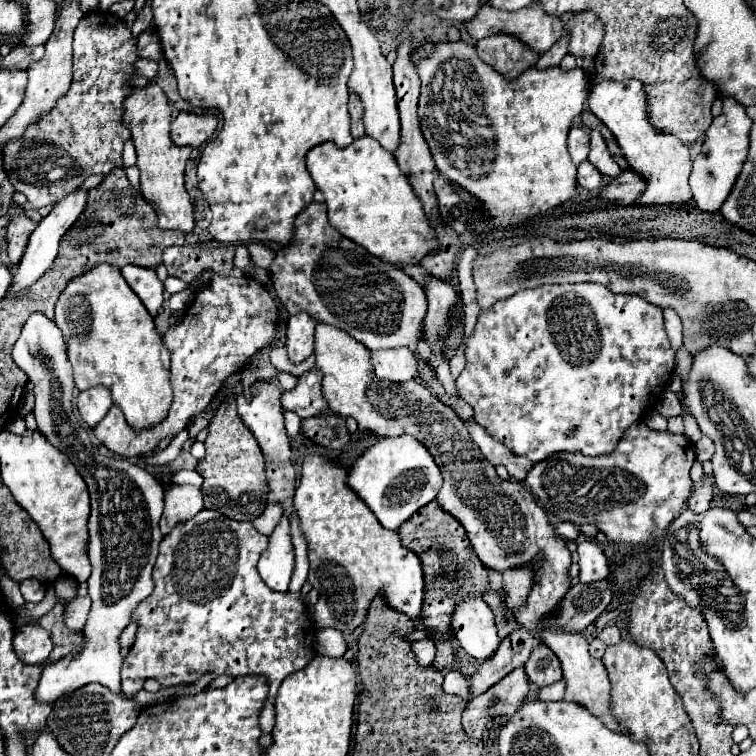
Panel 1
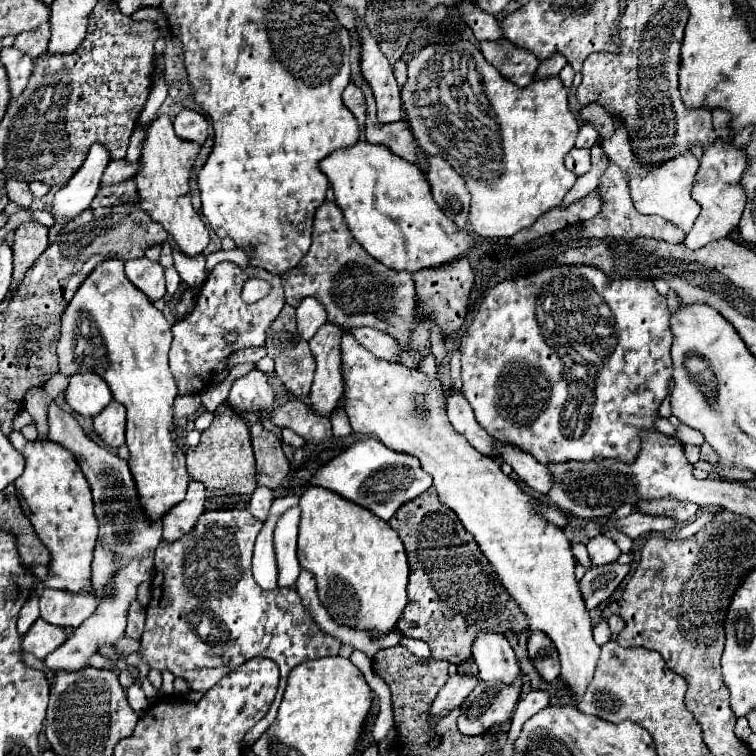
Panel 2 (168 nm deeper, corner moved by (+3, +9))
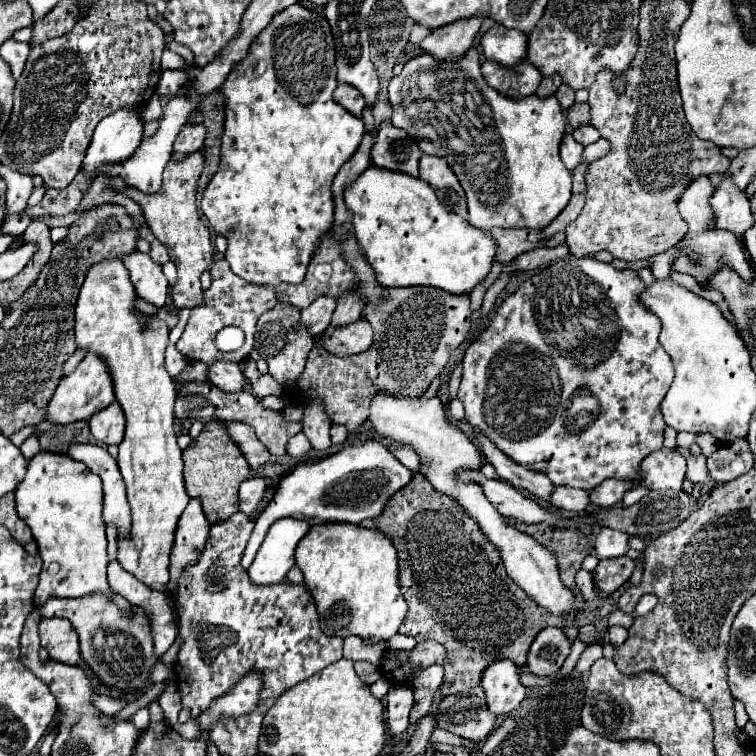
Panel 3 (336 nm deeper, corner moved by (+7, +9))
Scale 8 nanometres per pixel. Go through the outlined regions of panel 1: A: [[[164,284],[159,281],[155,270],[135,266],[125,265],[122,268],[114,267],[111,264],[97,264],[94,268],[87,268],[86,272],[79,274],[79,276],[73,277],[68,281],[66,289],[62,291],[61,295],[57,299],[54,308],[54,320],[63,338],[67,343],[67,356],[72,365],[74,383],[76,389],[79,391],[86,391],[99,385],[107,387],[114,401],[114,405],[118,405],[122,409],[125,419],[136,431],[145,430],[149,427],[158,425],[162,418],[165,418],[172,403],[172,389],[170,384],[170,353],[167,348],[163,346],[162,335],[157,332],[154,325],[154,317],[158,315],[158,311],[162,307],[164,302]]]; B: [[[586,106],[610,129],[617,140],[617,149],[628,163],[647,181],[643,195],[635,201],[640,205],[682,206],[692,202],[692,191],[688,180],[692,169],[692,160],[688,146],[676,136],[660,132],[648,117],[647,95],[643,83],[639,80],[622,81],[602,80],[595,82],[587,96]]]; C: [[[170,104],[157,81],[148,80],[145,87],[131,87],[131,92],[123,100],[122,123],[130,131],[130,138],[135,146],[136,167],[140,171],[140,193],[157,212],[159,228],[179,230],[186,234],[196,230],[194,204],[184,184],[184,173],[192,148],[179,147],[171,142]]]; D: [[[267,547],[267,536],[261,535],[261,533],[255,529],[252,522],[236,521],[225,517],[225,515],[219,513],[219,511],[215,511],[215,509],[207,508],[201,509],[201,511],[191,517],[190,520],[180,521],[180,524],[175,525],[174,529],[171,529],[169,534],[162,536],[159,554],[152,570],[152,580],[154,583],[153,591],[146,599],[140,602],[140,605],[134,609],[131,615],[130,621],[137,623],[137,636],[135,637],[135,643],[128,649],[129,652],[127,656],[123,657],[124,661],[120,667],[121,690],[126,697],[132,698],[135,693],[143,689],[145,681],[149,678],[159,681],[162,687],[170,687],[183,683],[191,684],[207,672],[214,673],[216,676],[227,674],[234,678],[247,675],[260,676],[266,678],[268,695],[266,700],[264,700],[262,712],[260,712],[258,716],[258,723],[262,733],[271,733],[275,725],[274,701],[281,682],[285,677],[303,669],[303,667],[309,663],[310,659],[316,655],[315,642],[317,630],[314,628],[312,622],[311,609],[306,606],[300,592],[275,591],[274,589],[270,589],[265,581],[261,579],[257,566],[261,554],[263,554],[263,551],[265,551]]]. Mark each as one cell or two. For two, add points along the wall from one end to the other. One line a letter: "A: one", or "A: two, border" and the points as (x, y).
A: two, border (120, 268), (126, 284), (153, 317)
B: one
C: one
D: one

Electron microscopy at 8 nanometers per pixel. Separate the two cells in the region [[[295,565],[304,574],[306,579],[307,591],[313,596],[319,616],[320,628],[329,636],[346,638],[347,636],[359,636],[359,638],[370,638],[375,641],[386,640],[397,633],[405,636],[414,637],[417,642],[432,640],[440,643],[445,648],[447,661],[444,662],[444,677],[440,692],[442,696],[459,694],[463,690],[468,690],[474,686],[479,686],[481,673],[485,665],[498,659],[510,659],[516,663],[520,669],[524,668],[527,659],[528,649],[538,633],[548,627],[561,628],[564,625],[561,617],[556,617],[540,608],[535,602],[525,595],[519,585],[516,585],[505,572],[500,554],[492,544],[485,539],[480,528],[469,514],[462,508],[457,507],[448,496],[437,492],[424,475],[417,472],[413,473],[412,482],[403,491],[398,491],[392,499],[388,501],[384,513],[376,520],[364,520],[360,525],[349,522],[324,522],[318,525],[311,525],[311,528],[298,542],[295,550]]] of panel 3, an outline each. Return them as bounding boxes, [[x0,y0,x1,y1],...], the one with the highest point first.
[[360,472,564,696],[295,522,407,641]]

